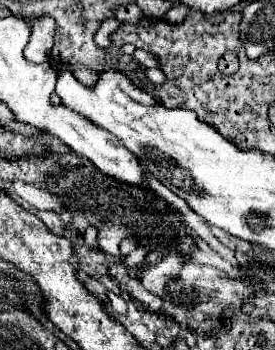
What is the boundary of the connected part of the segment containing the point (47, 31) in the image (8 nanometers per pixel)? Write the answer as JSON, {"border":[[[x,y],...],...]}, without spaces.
{"border":[[[38,17],[32,25],[32,37],[24,49],[24,57],[34,63],[44,63],[48,61],[48,55],[52,51],[54,43],[54,23],[50,17]]]}

